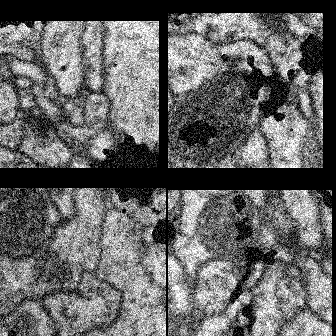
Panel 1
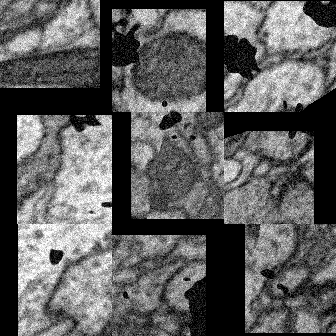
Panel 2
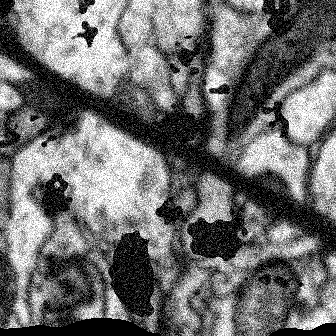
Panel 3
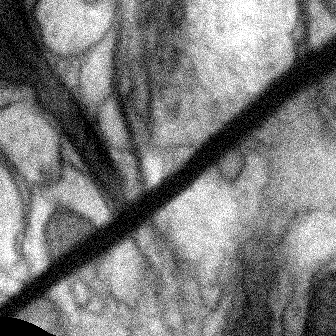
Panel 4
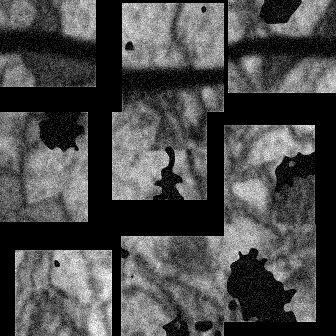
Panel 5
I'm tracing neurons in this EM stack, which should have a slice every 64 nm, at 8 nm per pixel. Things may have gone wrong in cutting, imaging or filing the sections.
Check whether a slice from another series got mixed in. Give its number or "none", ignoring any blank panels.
1

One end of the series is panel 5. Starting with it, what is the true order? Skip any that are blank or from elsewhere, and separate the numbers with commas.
5, 3, 2, 4

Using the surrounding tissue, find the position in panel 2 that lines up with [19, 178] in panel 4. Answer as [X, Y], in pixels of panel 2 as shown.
[277, 55]

